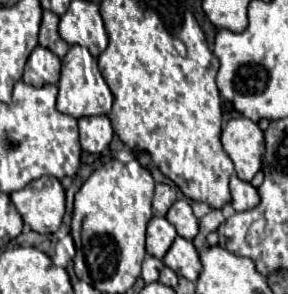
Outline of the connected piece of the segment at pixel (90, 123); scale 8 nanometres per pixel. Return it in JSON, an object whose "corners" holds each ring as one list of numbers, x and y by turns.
{"corners":[[107,116,79,118,79,142,81,148,89,154,101,154,109,148,113,138,113,126]]}

